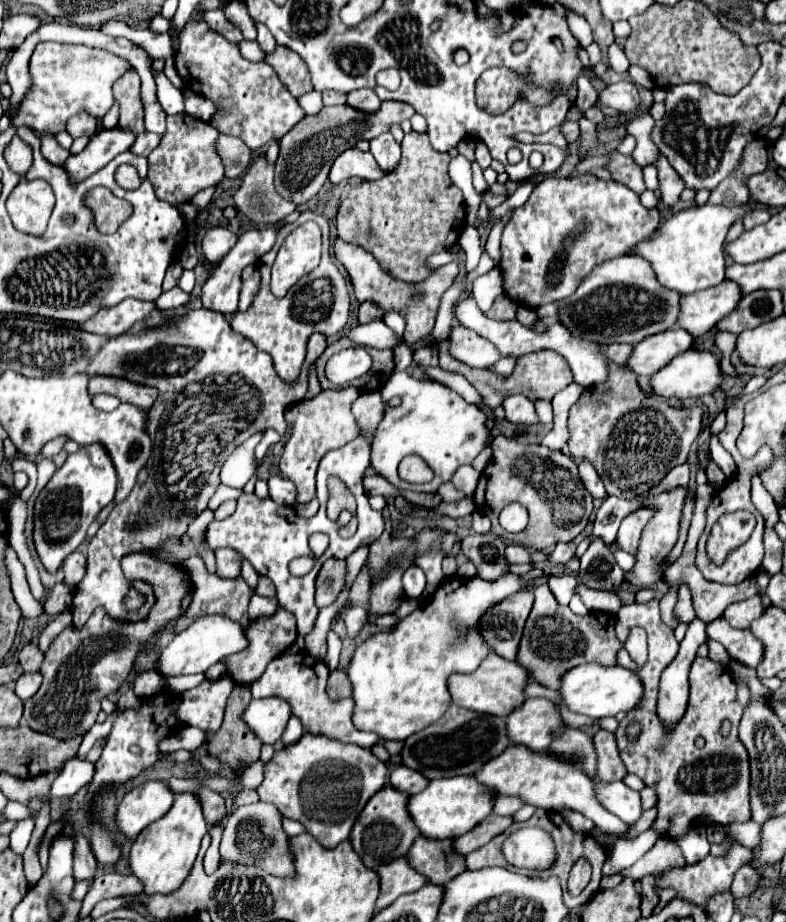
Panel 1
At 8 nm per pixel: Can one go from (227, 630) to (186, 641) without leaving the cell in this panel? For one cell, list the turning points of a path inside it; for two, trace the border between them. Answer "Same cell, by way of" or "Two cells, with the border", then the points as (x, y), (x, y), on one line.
Same cell, by way of (207, 635)

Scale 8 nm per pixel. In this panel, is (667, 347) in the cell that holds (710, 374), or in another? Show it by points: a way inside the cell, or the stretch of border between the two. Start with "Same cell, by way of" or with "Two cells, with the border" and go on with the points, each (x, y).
Two cells, with the border (649, 378), (662, 369), (664, 365), (667, 365), (667, 362), (670, 362), (674, 357), (694, 346)

